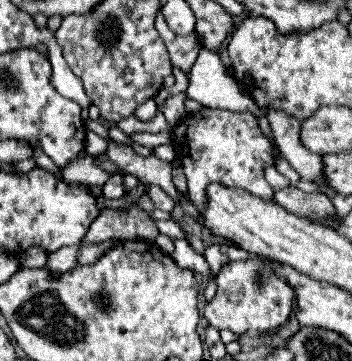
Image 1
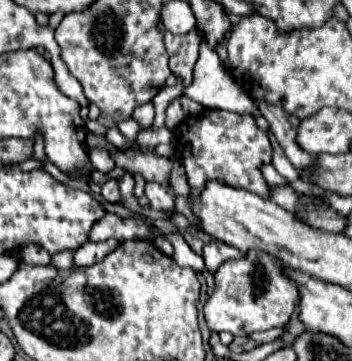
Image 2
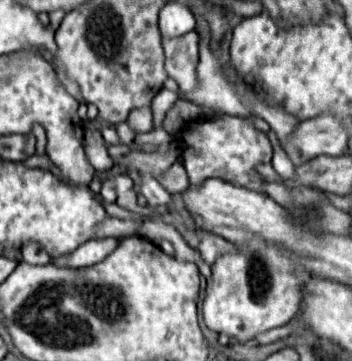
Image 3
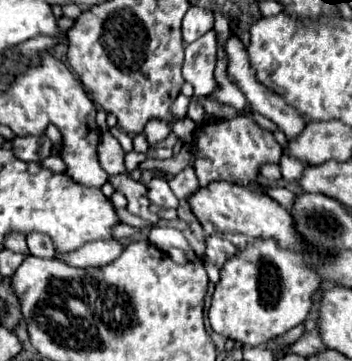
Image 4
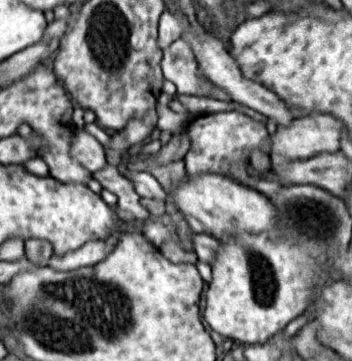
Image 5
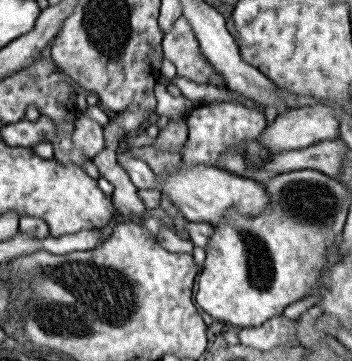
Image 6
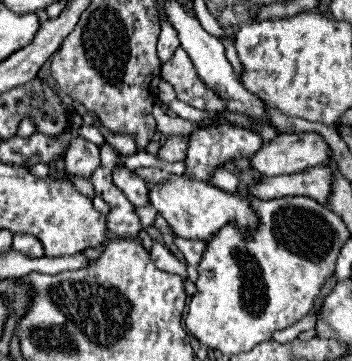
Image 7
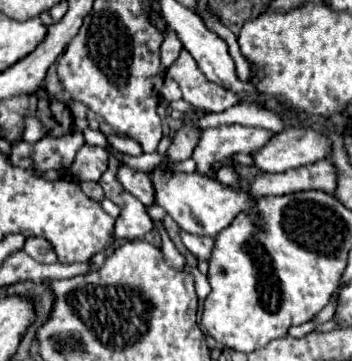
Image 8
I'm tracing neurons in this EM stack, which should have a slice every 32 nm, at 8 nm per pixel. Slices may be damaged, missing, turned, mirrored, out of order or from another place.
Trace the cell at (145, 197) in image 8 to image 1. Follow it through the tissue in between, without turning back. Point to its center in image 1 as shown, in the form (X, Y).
(163, 201)

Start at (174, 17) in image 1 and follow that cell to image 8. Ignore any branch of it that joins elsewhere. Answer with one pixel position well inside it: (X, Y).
(172, 45)

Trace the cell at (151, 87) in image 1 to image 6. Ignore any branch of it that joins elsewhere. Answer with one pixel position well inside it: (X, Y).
(111, 43)

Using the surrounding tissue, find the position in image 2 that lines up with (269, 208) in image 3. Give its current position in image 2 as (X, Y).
(270, 210)

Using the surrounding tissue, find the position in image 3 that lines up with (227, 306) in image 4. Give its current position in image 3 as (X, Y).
(218, 302)

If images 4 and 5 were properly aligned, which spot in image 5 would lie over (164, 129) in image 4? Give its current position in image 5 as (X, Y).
(148, 125)

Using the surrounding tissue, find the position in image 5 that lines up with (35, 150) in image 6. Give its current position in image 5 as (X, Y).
(29, 167)

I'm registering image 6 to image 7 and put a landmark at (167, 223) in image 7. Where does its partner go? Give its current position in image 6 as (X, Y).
(171, 206)

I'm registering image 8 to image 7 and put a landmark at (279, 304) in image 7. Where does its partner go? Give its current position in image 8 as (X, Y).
(293, 299)

